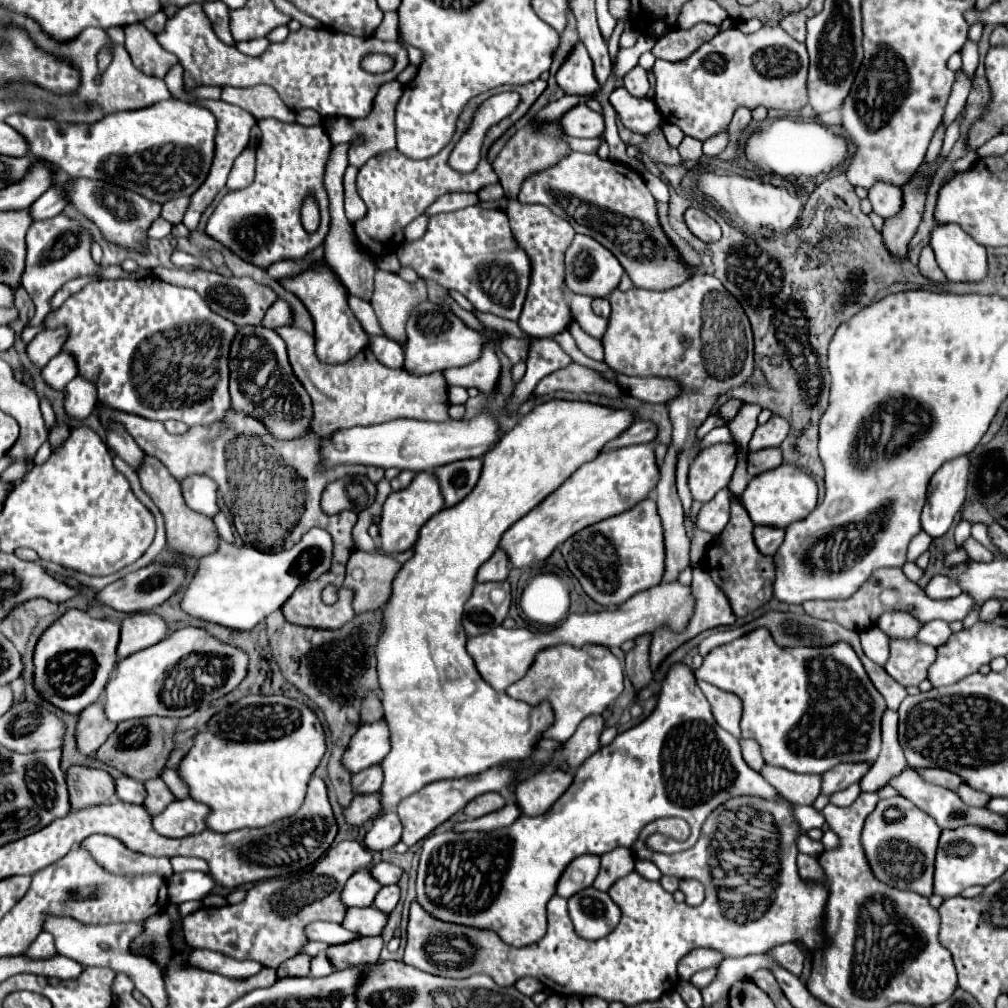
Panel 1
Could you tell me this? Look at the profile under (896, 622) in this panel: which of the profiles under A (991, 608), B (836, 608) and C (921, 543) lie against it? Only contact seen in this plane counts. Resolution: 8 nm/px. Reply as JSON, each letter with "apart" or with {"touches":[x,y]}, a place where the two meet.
{"A":"apart","B":{"touches":[899,610]},"C":"apart"}

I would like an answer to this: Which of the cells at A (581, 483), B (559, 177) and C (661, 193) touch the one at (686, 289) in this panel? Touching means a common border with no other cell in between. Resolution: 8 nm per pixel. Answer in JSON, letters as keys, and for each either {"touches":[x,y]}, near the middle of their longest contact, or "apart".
{"A":{"touches":[658,481]},"B":{"touches":[667,289]},"C":"apart"}

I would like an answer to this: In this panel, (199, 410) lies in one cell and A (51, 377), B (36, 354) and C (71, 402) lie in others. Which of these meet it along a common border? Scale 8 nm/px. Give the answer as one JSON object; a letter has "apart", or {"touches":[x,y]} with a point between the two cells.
{"A":{"touches":[73,358]},"B":{"touches":[66,331]},"C":{"touches":[92,383]}}

